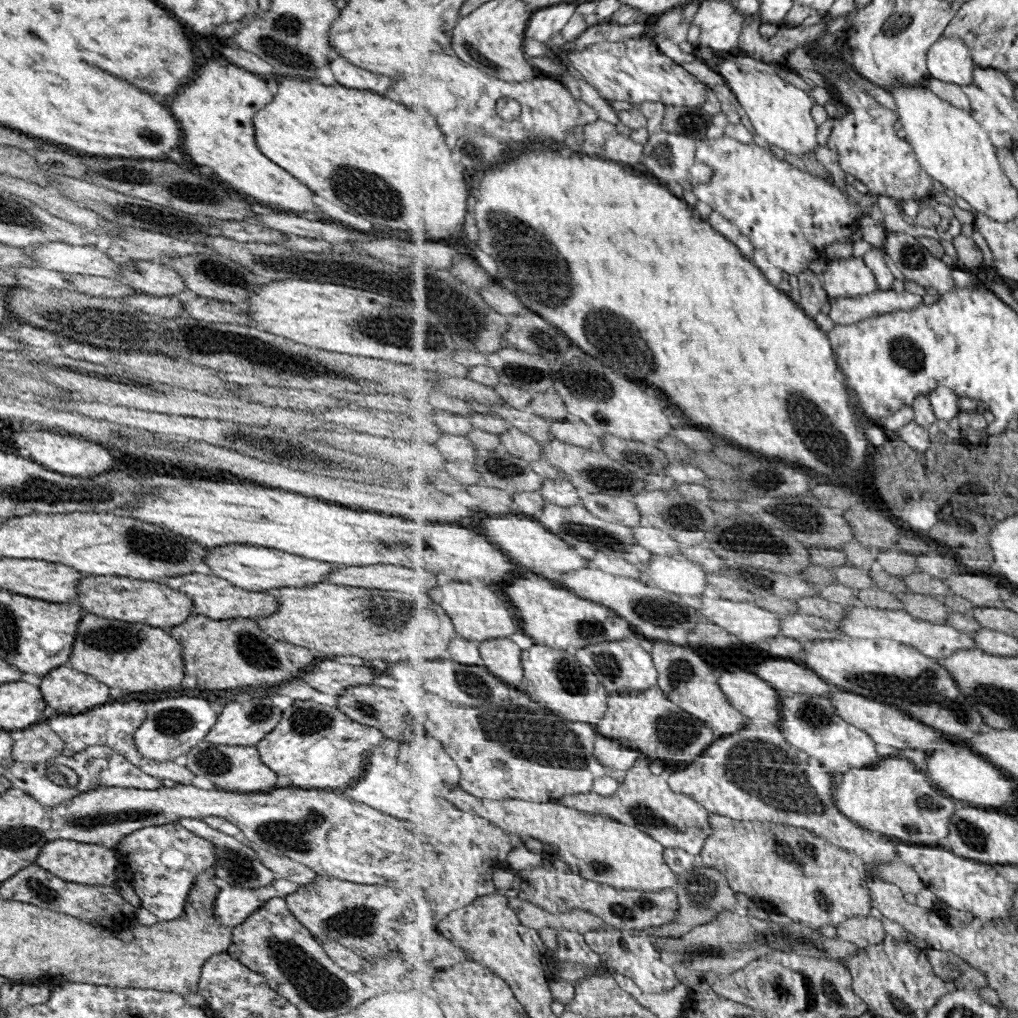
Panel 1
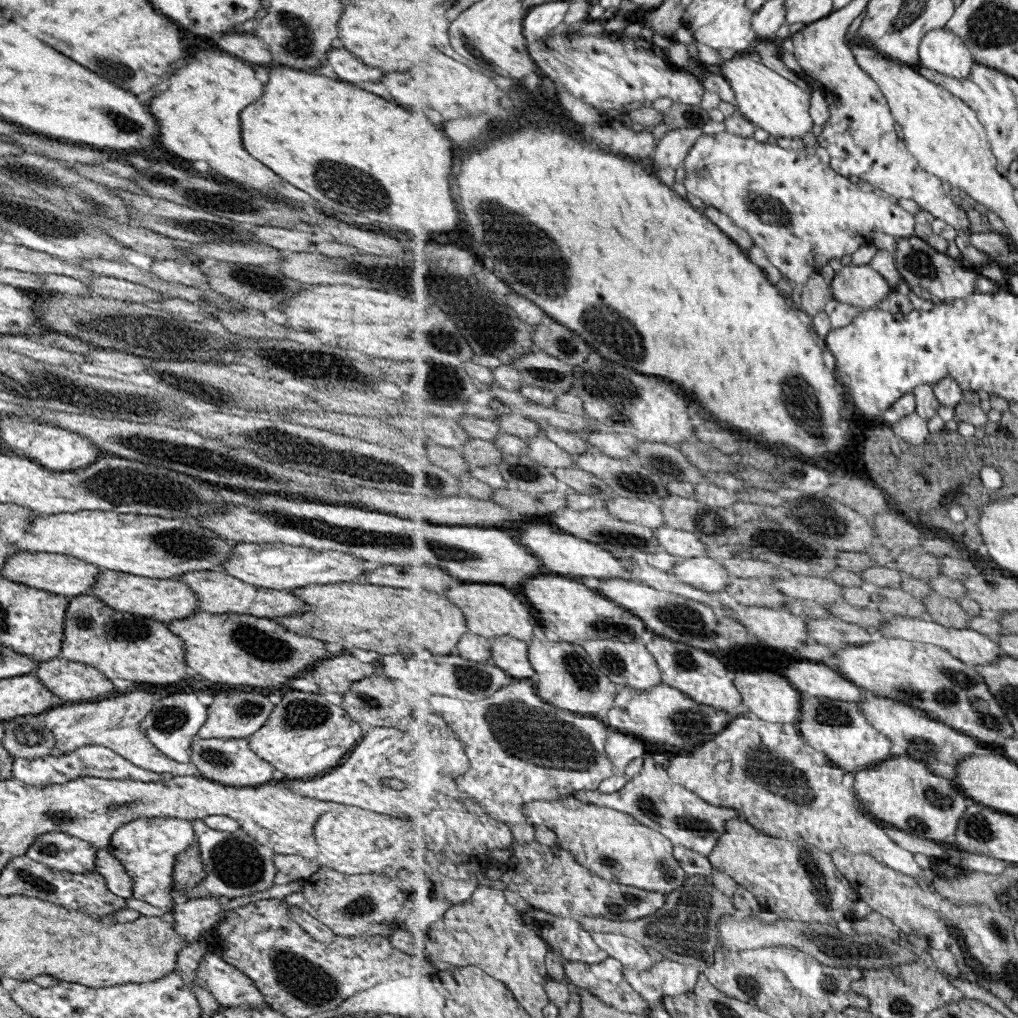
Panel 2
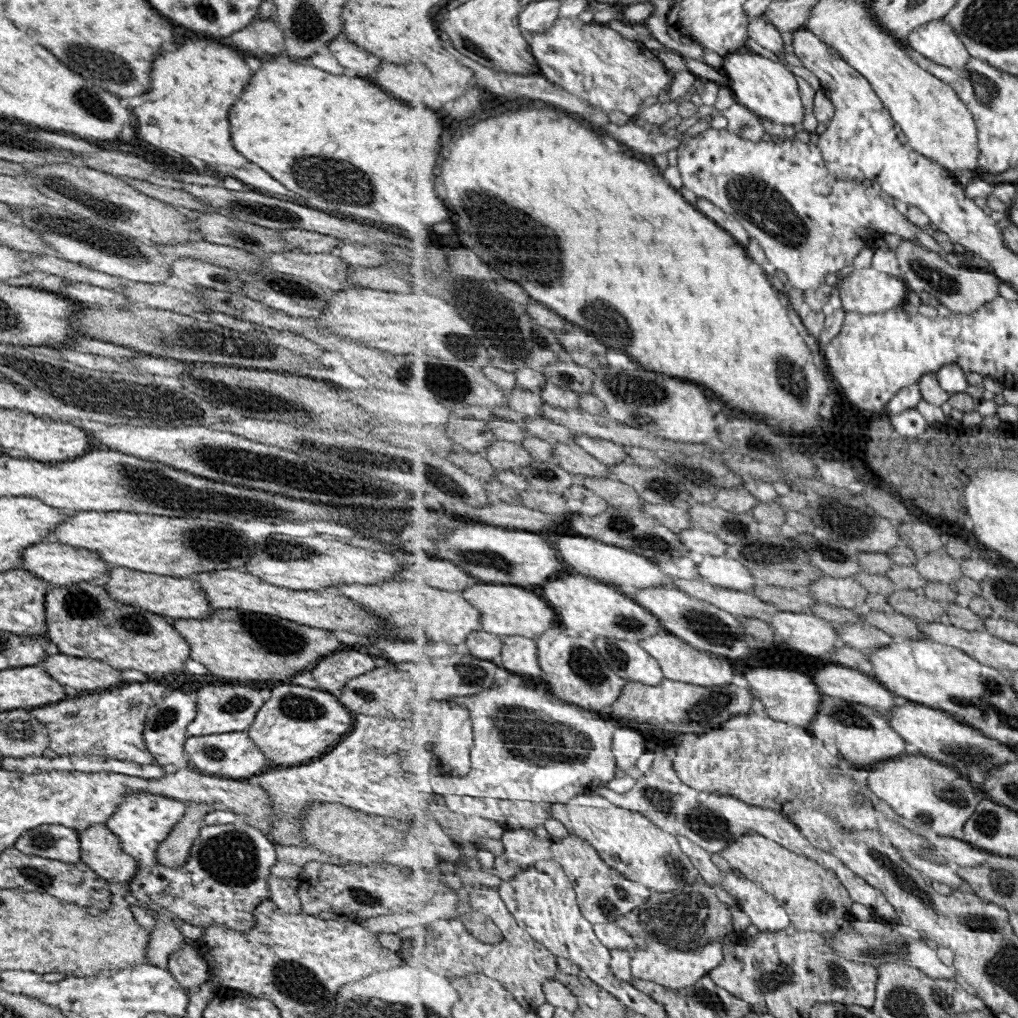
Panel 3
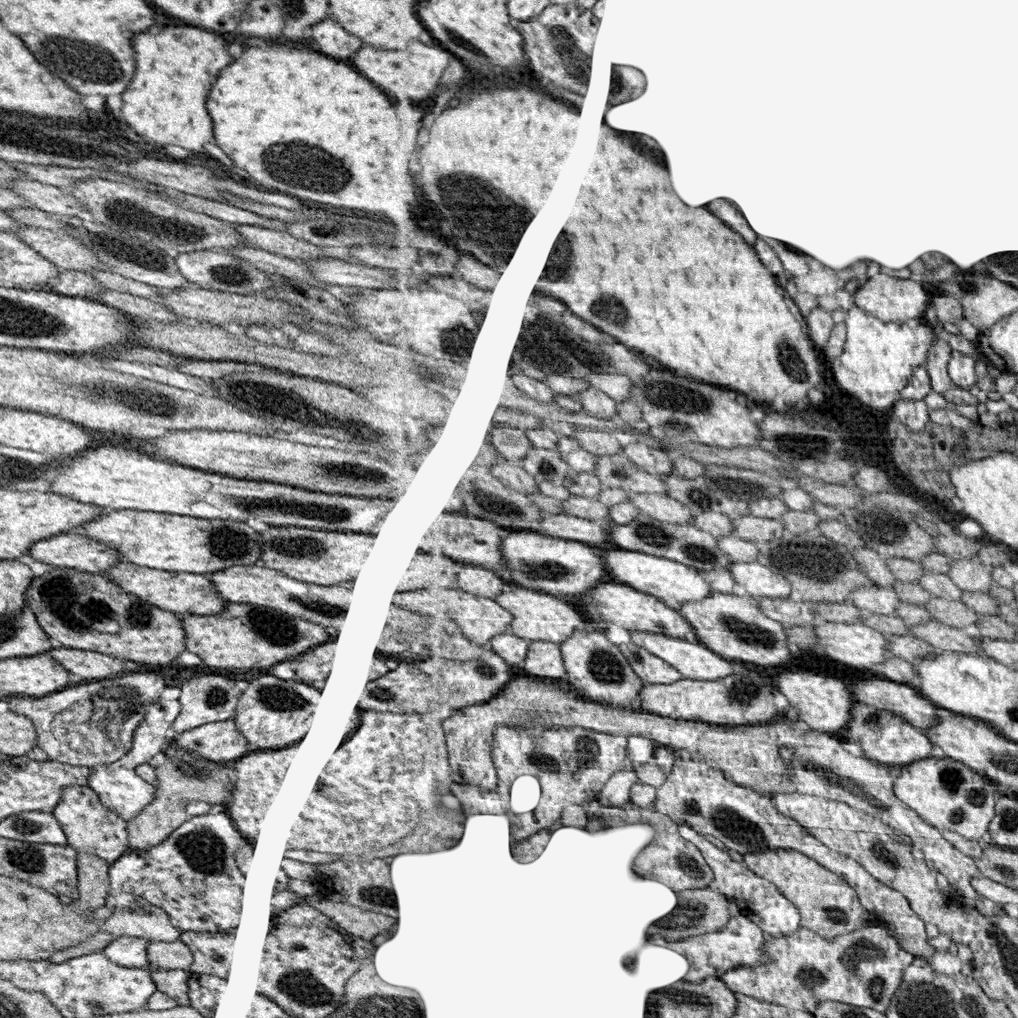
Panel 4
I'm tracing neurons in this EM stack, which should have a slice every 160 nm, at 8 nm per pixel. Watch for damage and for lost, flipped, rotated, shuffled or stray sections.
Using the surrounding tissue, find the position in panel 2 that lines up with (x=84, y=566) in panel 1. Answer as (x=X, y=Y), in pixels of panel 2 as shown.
(x=84, y=566)

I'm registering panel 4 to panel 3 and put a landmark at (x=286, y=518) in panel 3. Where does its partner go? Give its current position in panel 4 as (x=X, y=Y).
(x=277, y=514)

